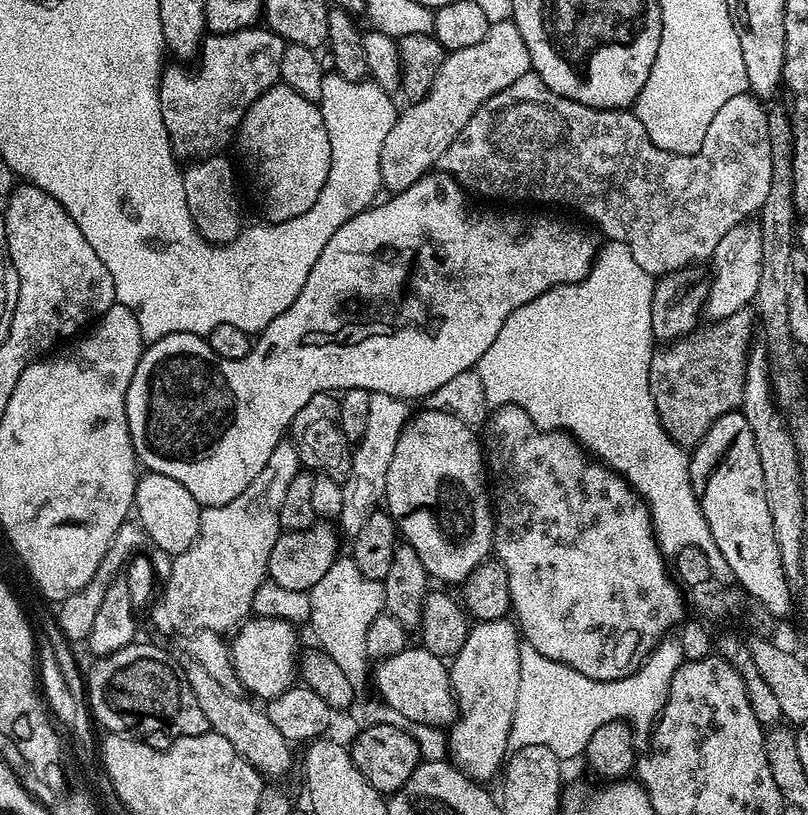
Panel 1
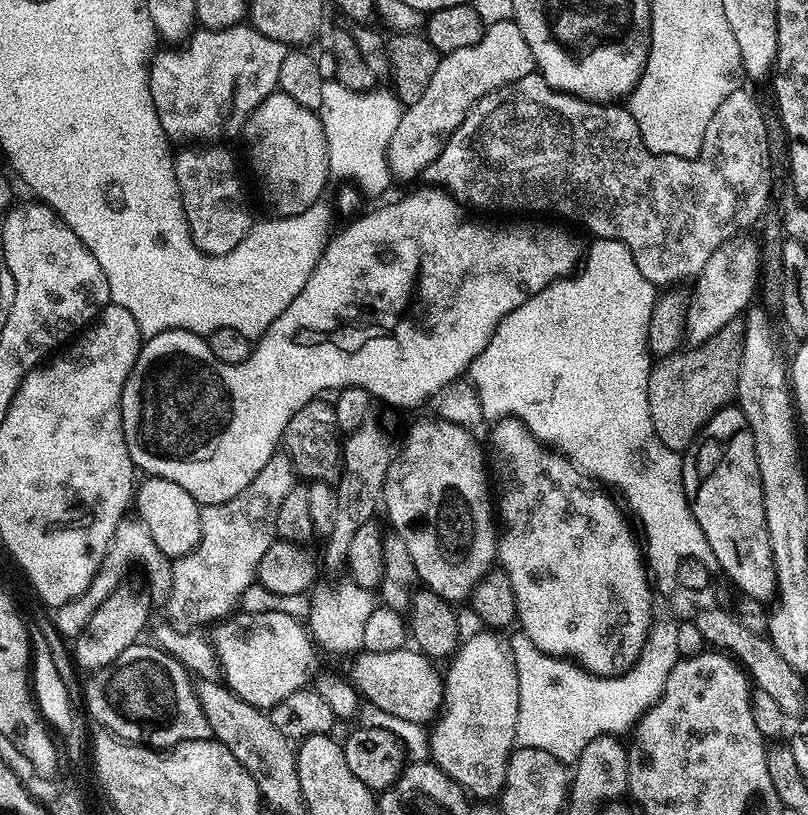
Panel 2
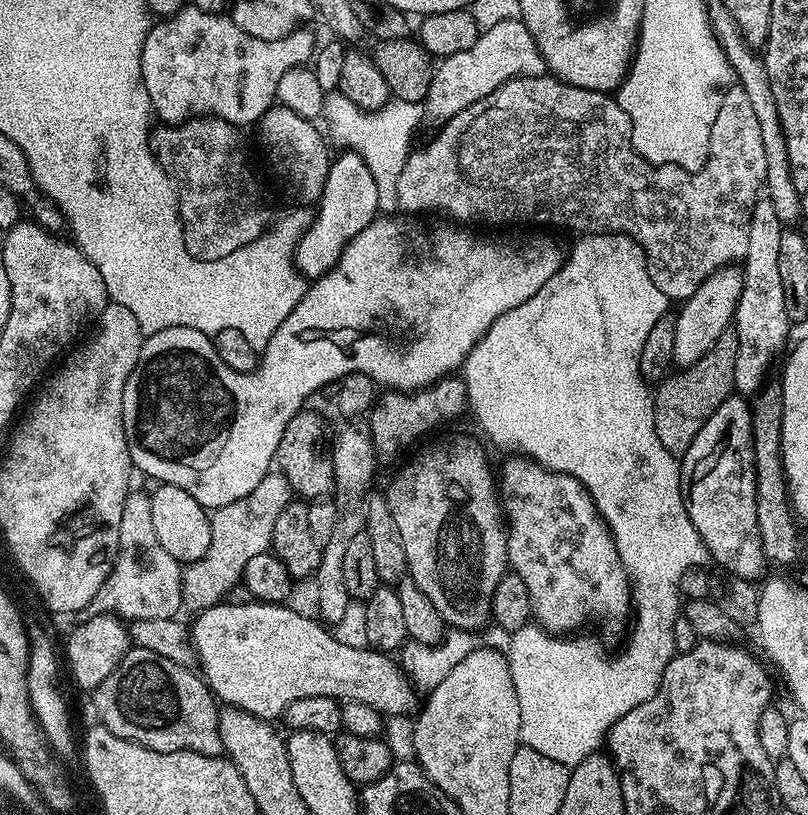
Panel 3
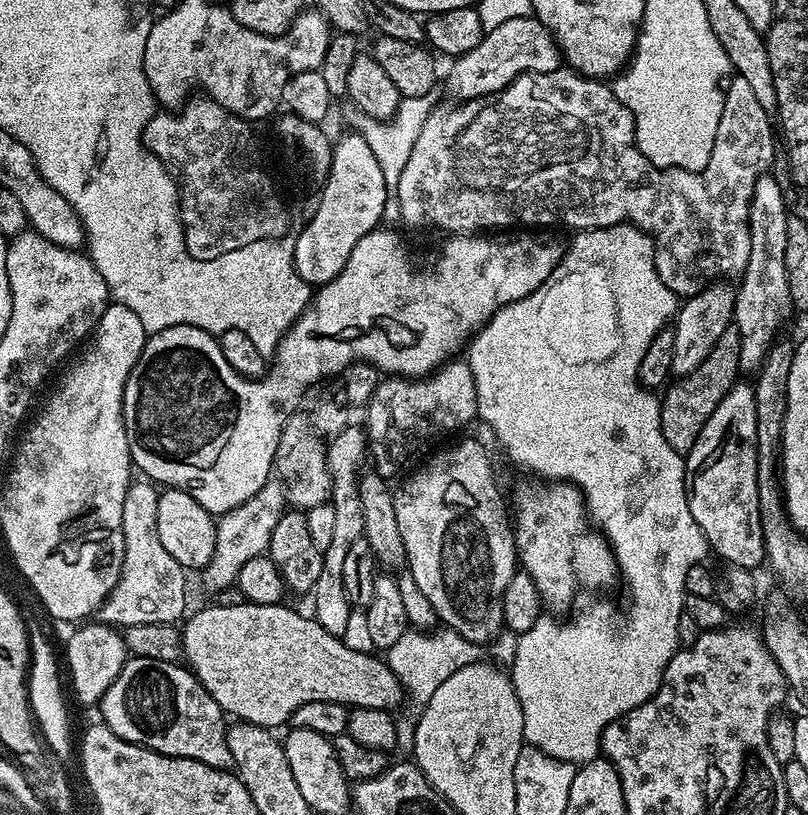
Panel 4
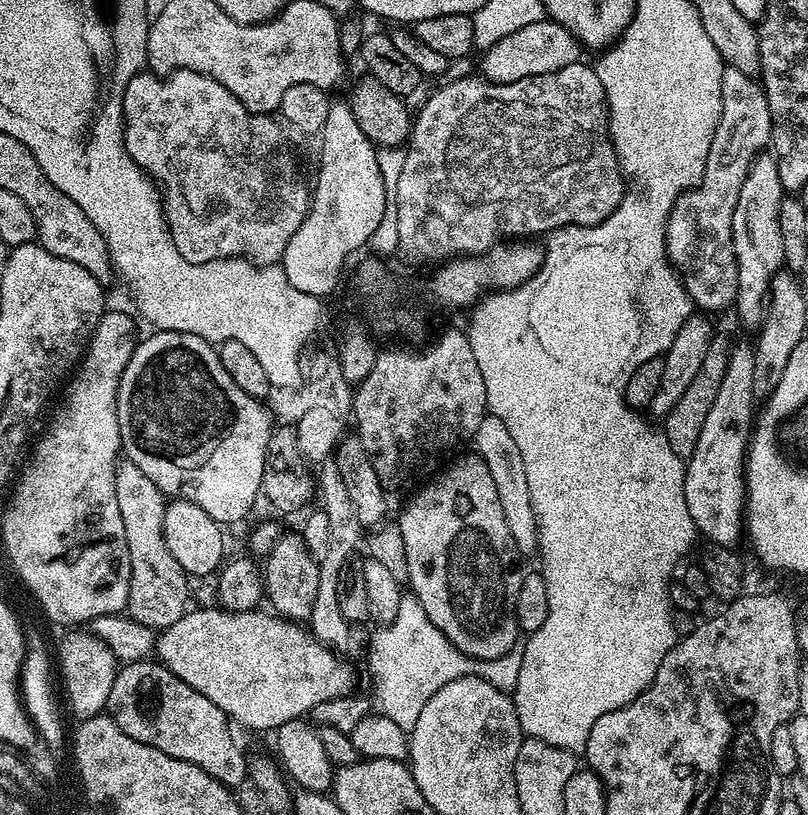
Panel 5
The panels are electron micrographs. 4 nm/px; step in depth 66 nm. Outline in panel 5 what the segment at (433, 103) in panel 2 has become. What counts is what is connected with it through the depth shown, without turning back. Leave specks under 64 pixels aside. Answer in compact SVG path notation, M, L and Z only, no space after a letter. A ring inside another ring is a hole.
M545 18L502 38L492 48L483 53L484 61L480 68L483 79L494 84L518 82L527 76L541 76L554 70L562 70L562 66L570 66L581 59L582 45L561 24L551 18Z

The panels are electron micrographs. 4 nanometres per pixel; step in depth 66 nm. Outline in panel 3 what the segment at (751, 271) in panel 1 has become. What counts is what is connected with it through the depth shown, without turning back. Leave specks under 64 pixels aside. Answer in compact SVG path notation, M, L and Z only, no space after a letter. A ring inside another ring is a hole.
M739 267L720 268L714 274L710 274L710 278L706 278L706 282L698 286L698 290L694 290L689 300L679 305L680 312L675 313L673 365L688 368L694 362L698 362L698 358L702 358L702 354L706 354L712 349L714 342L718 342L720 335L729 331L736 315L738 298L742 294L743 285L744 273Z

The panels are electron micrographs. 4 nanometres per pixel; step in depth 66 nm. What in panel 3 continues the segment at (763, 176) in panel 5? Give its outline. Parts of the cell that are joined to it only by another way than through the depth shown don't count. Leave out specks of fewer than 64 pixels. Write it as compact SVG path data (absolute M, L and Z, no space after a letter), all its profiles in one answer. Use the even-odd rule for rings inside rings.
M766 198L757 200L750 218L750 246L742 261L744 285L734 317L738 338L738 358L734 361L735 391L745 398L755 397L764 388L772 363L784 347L789 347L790 317L786 310L786 290L782 290L782 270L778 270L778 250L782 247L785 230L770 201Z

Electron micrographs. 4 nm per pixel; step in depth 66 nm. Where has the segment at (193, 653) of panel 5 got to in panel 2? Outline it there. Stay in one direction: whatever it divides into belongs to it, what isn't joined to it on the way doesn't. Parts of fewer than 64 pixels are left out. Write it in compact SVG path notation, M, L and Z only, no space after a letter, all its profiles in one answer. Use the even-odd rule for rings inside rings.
M239 612L211 629L212 649L220 663L223 683L230 691L250 706L270 710L282 698L309 687L318 648L307 627L288 612ZM405 646L389 652L361 650L351 657L352 669L346 674L353 688L380 712L405 720L408 724L435 721L444 700L444 681L432 670L431 661L423 652ZM428 720L428 721L427 721Z

